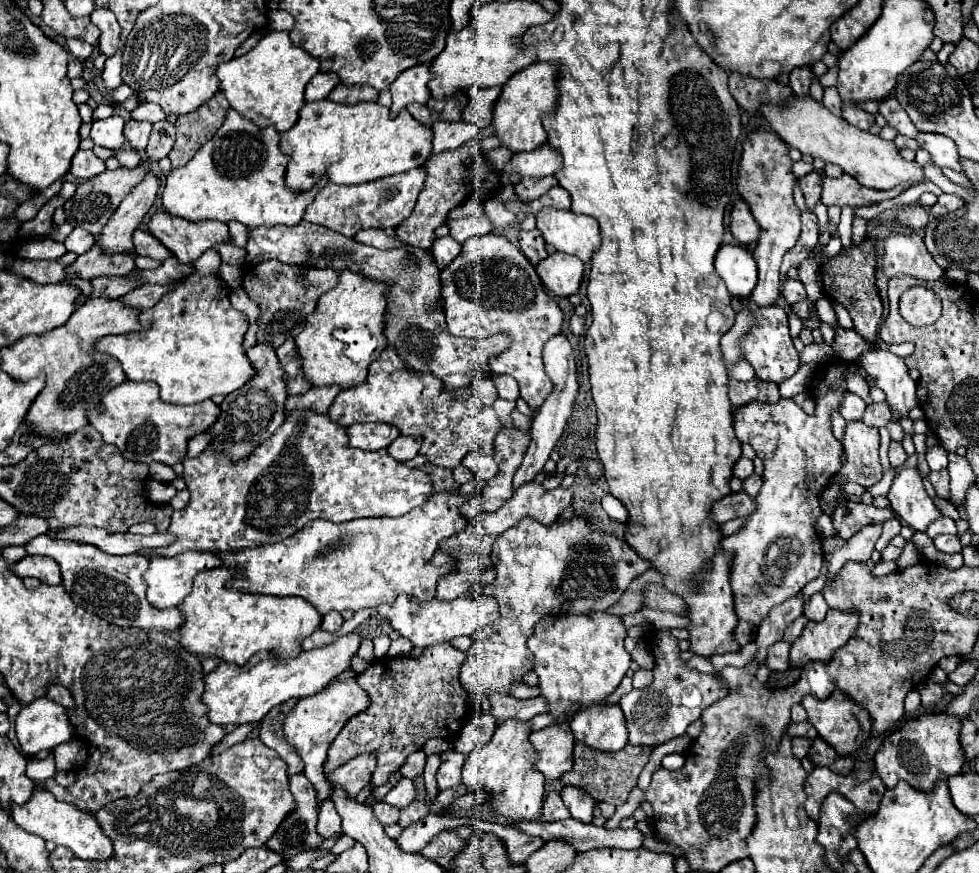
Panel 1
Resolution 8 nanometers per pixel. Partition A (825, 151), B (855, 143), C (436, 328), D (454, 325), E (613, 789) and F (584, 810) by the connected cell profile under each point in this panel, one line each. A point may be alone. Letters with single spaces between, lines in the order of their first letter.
A B
C
D
E
F

